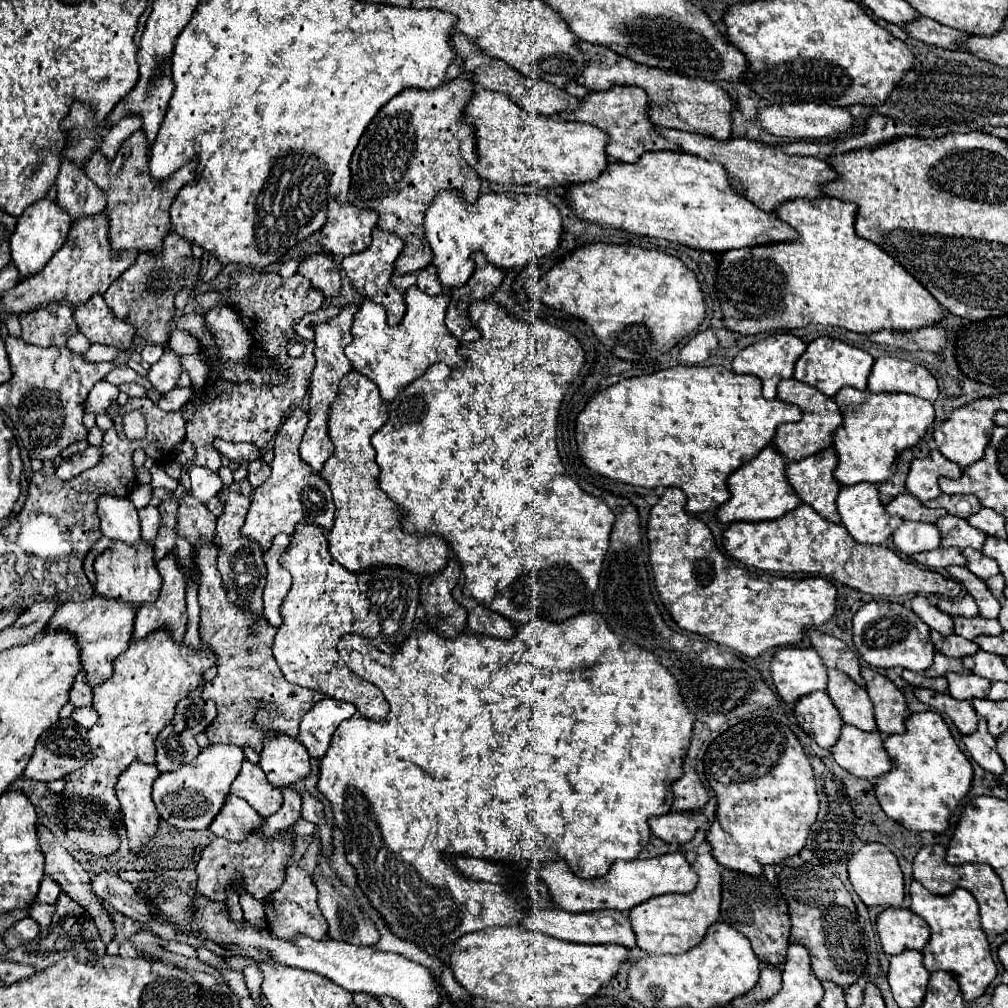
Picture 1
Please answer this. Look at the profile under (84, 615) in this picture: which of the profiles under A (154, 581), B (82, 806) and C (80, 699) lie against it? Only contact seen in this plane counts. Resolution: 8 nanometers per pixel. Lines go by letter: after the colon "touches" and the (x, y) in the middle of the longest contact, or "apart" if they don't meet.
A: touches (115, 600)
B: touches (112, 667)
C: touches (85, 681)

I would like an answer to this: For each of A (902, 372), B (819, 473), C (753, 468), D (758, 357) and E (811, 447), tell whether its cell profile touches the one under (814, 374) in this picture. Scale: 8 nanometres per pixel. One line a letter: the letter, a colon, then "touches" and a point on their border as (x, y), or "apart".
A: touches (869, 373)
B: apart
C: apart
D: touches (798, 359)
E: touches (812, 387)

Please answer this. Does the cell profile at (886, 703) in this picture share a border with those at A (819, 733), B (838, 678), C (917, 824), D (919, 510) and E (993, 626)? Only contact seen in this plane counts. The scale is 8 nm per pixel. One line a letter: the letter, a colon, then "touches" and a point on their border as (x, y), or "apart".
A: apart
B: touches (872, 707)
C: touches (904, 727)
D: apart
E: apart

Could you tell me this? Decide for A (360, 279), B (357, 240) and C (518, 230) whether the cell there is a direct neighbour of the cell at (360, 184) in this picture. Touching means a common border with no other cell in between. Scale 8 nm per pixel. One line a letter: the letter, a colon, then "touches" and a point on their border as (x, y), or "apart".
A: touches (398, 237)
B: touches (366, 209)
C: touches (428, 208)

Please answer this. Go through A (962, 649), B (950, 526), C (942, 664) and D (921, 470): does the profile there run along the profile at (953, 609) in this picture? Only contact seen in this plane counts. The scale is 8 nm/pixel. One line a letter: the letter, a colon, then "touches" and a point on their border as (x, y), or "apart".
A: apart
B: apart
C: apart
D: apart

